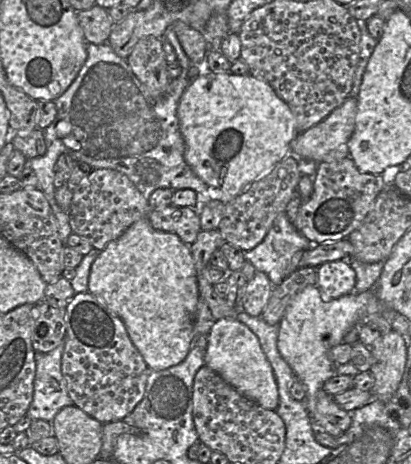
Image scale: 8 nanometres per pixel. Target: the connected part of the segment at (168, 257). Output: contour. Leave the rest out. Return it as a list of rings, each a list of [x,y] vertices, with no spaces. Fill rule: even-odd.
[[[147,216],[99,252],[91,266],[88,292],[123,321],[129,338],[150,370],[161,371],[180,364],[195,343],[193,329],[199,291],[190,246],[174,233],[154,229]]]

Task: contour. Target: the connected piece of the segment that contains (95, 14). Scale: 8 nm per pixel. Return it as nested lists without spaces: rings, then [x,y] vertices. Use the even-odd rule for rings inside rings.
[[[95,4],[89,10],[77,12],[77,18],[87,43],[105,44],[108,42],[115,24],[107,9]]]

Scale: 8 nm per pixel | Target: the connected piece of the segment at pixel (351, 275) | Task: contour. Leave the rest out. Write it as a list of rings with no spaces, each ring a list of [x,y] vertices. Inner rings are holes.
[[[347,260],[326,262],[317,267],[316,286],[327,298],[339,298],[355,289],[356,274]]]

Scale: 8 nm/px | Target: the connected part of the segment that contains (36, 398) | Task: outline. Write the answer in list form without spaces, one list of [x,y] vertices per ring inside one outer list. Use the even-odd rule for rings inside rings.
[[[59,343],[48,353],[35,352],[33,399],[26,413],[32,420],[42,419],[52,424],[60,409],[74,405],[61,370],[65,343]]]

